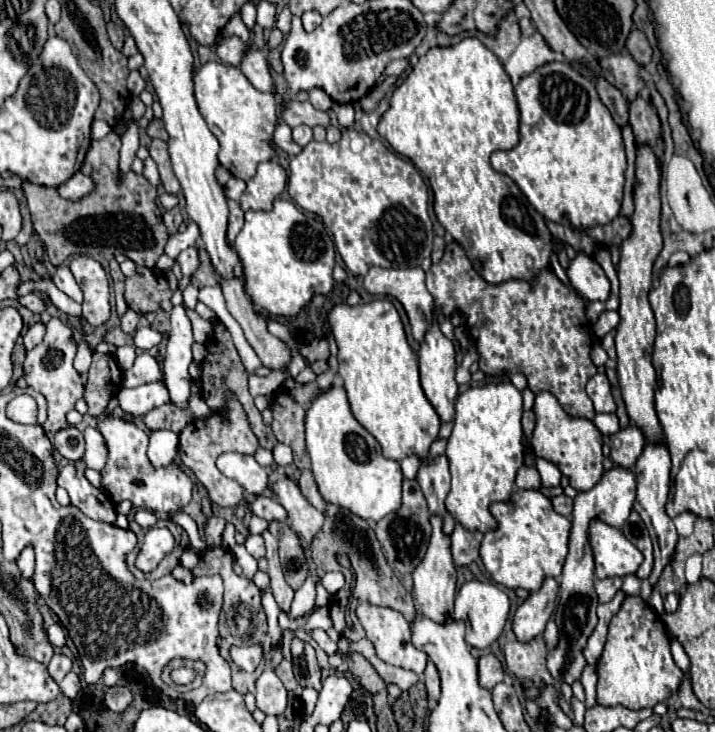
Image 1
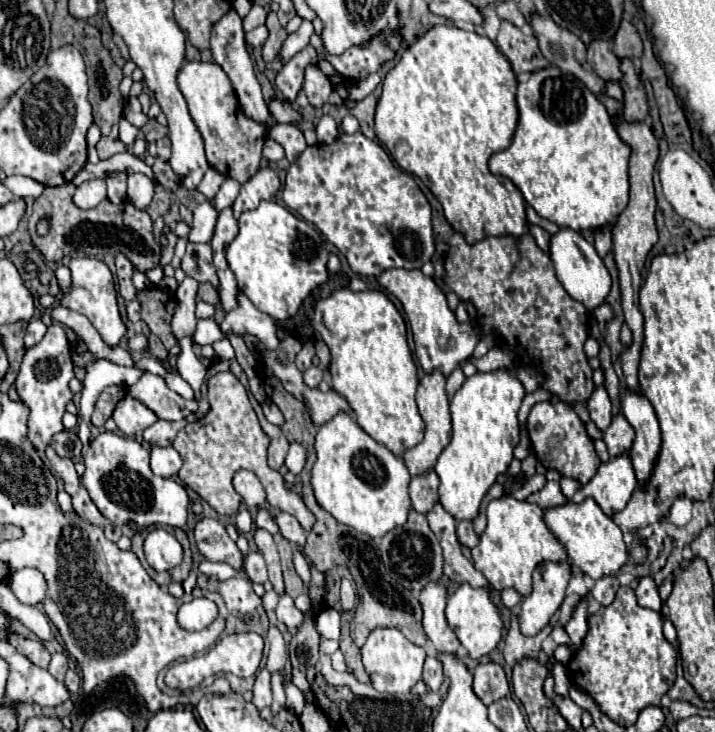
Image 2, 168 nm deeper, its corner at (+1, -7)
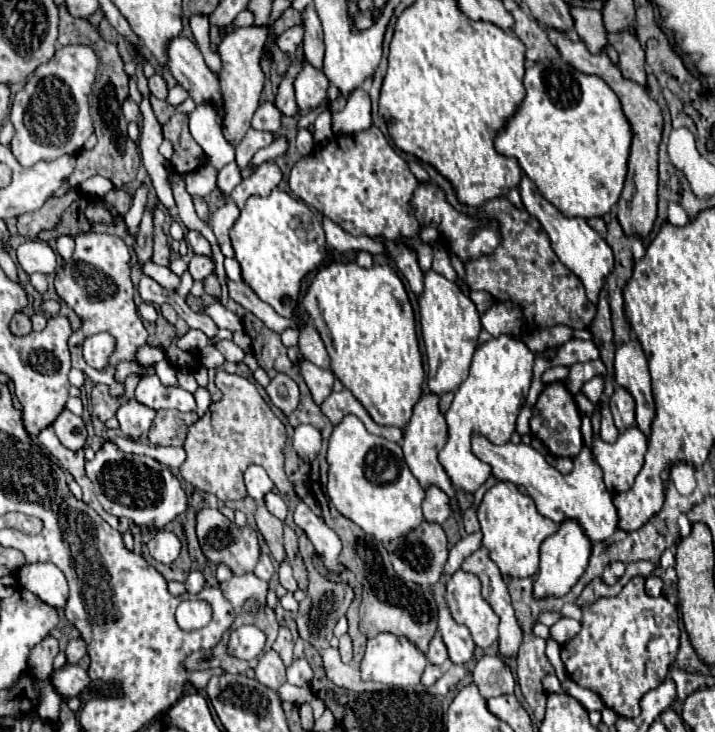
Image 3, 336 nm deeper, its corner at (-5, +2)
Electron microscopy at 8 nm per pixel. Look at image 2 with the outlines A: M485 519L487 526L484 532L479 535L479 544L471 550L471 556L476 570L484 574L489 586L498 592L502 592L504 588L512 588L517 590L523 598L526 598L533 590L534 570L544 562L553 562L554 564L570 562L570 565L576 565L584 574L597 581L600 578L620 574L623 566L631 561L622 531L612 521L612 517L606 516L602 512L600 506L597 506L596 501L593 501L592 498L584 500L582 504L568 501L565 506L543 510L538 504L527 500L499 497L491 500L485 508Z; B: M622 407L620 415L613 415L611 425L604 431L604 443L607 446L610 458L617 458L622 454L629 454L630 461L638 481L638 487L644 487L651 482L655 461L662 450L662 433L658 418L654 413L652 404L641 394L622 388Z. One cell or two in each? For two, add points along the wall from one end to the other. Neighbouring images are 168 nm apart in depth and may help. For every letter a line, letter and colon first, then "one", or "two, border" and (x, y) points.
A: two, border (545, 510), (545, 525), (565, 547), (569, 561)
B: two, border (621, 412), (634, 431), (632, 445), (628, 450), (629, 453)

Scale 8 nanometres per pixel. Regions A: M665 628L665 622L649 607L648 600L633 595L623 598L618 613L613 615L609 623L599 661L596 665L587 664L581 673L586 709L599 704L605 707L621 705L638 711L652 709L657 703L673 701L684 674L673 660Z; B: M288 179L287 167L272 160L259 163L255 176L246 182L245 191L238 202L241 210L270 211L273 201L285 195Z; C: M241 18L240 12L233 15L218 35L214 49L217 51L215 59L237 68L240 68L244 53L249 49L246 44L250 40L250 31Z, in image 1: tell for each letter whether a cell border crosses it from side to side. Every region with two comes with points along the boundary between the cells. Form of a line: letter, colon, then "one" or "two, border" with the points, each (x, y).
A: two, border (596, 665), (595, 696), (598, 703)
B: one
C: two, border (219, 39), (225, 35), (236, 34), (246, 43)

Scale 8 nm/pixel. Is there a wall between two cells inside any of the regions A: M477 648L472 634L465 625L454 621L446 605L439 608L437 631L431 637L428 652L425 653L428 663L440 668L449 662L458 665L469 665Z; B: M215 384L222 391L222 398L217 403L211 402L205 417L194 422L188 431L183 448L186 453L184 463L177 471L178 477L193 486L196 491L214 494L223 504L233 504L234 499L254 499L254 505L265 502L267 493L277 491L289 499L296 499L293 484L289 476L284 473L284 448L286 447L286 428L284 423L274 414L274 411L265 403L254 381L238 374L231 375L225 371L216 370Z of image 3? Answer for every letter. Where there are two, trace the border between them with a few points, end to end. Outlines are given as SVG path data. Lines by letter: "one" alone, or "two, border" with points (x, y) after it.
A: two, border (438, 629), (445, 645), (449, 661)
B: two, border (275, 490), (265, 471), (257, 463), (251, 463), (242, 474), (247, 498)

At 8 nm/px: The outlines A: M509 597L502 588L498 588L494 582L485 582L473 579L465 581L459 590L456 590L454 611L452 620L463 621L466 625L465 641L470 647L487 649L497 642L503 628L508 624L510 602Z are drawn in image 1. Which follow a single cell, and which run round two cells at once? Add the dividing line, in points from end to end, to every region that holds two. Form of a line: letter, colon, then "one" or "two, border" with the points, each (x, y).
A: one

